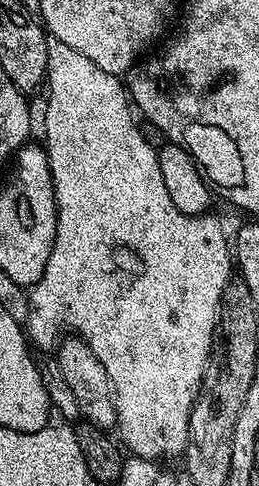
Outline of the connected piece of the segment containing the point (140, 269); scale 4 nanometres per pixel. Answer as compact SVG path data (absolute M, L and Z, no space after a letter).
M52 40L47 47L45 89L51 92L51 98L47 101L47 114L43 117L43 133L47 136L45 148L49 159L49 171L53 175L53 191L57 203L57 235L53 239L49 263L45 263L45 275L41 275L39 282L29 289L31 314L27 316L26 332L34 344L36 341L37 344L51 350L56 348L61 335L68 331L82 337L83 342L93 351L93 355L101 359L111 380L119 420L117 433L123 436L122 444L125 449L127 444L126 452L142 457L144 461L154 462L163 459L159 457L175 457L178 453L180 456L187 448L191 408L199 396L199 385L203 382L207 356L211 354L211 336L215 333L215 318L219 316L223 287L233 277L233 249L229 244L229 237L227 241L226 231L221 226L215 225L211 215L190 217L177 211L177 207L173 207L173 199L169 199L169 191L165 191L164 162L159 162L158 155L151 153L151 145L143 138L142 131L135 129L136 114L133 112L126 84L116 74L101 71L97 63L93 63L93 59L85 59L81 51L73 51L73 47Z

